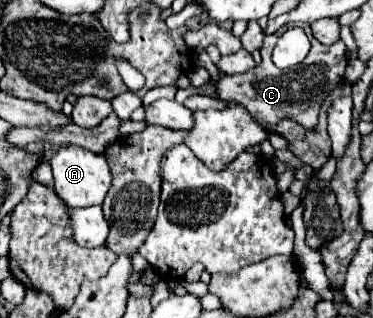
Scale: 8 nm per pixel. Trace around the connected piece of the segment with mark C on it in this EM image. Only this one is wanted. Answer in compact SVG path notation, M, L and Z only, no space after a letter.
M301 23L297 25L301 29L305 29L305 33L309 35L311 41L311 51L307 55L307 59L289 69L287 73L277 69L271 61L271 51L275 47L275 41L279 35L283 35L285 27L281 27L277 33L265 37L265 45L261 47L261 65L257 65L253 71L249 73L239 73L239 75L223 75L217 83L215 83L215 97L221 101L229 101L229 103L241 103L245 105L245 109L249 109L249 113L255 119L261 119L269 125L277 125L277 121L289 117L291 121L297 121L299 125L303 125L305 129L315 129L317 127L317 115L319 115L319 107L323 103L323 99L341 83L345 67L347 67L347 47L343 45L343 41L337 41L333 45L323 45L319 43L313 35L309 25Z

